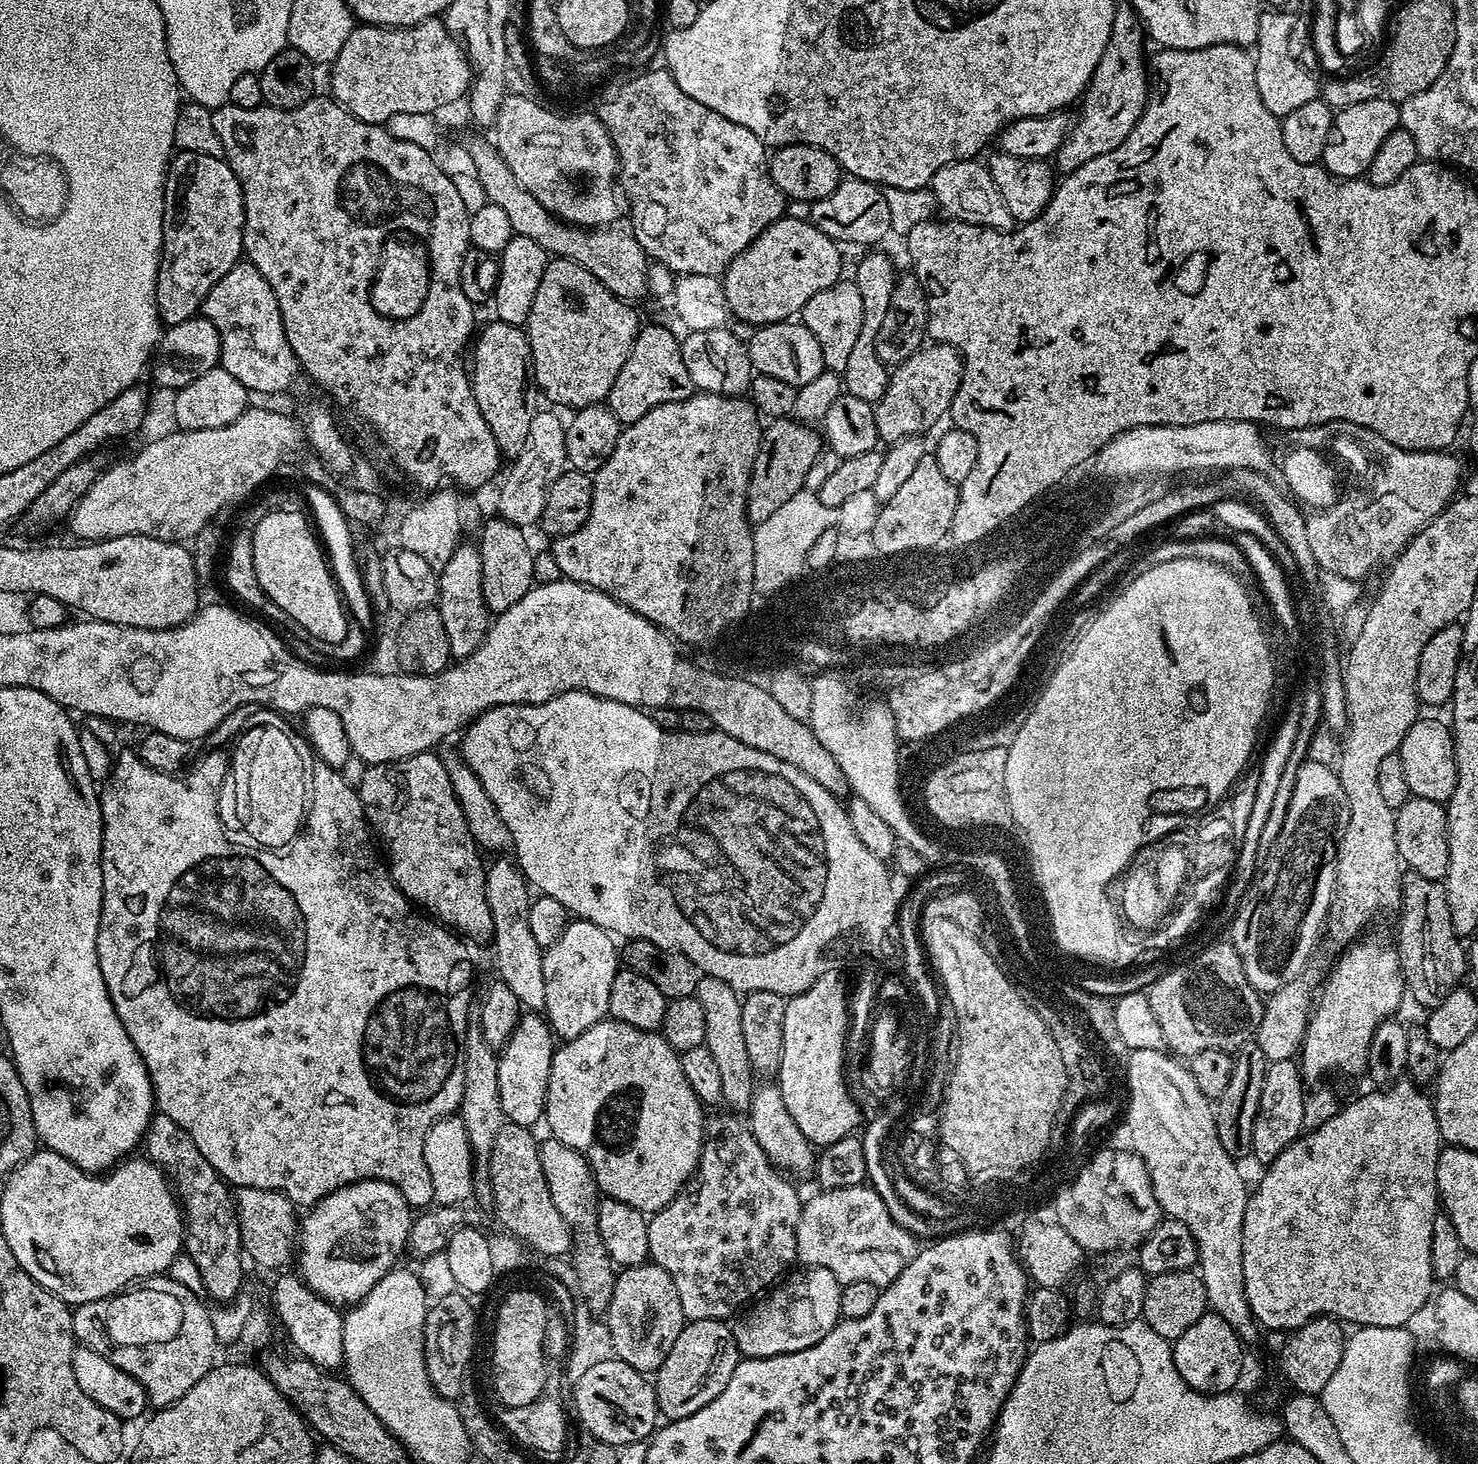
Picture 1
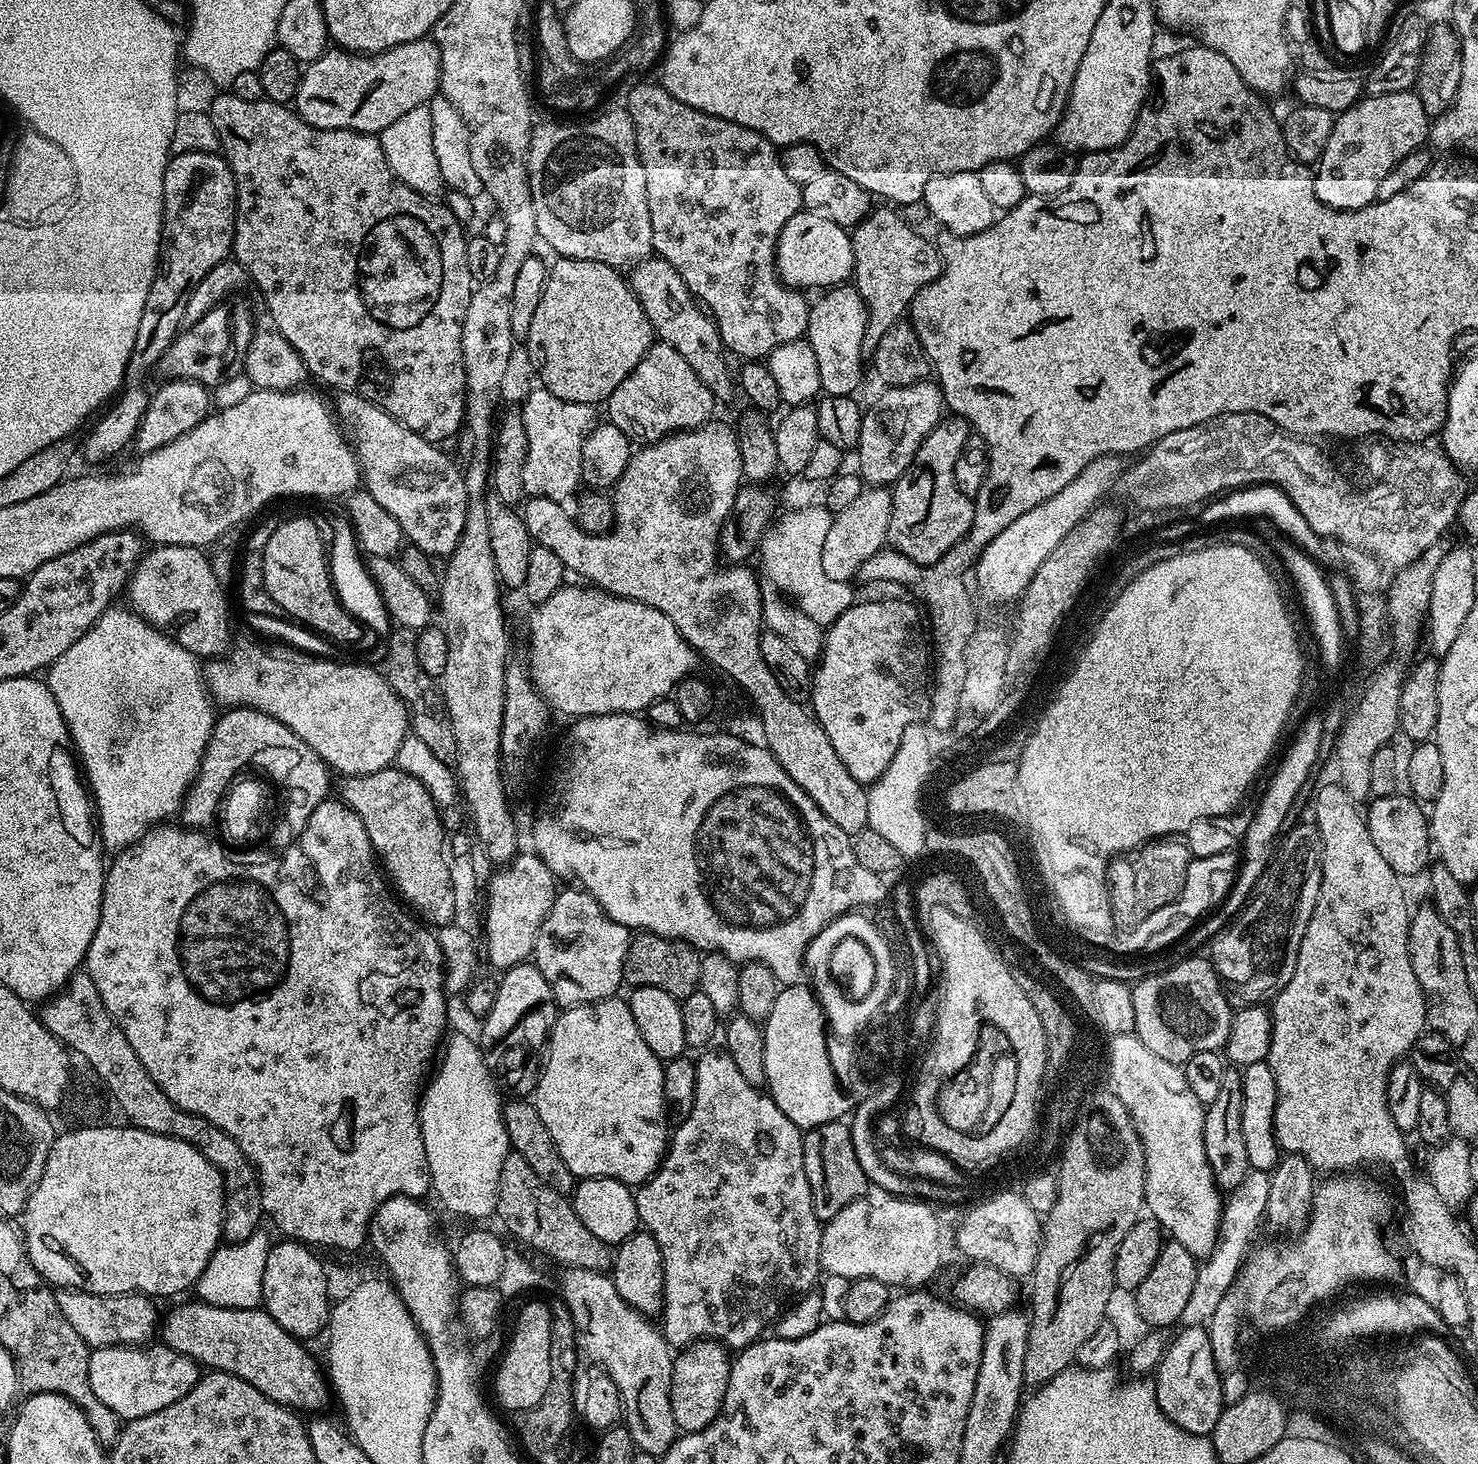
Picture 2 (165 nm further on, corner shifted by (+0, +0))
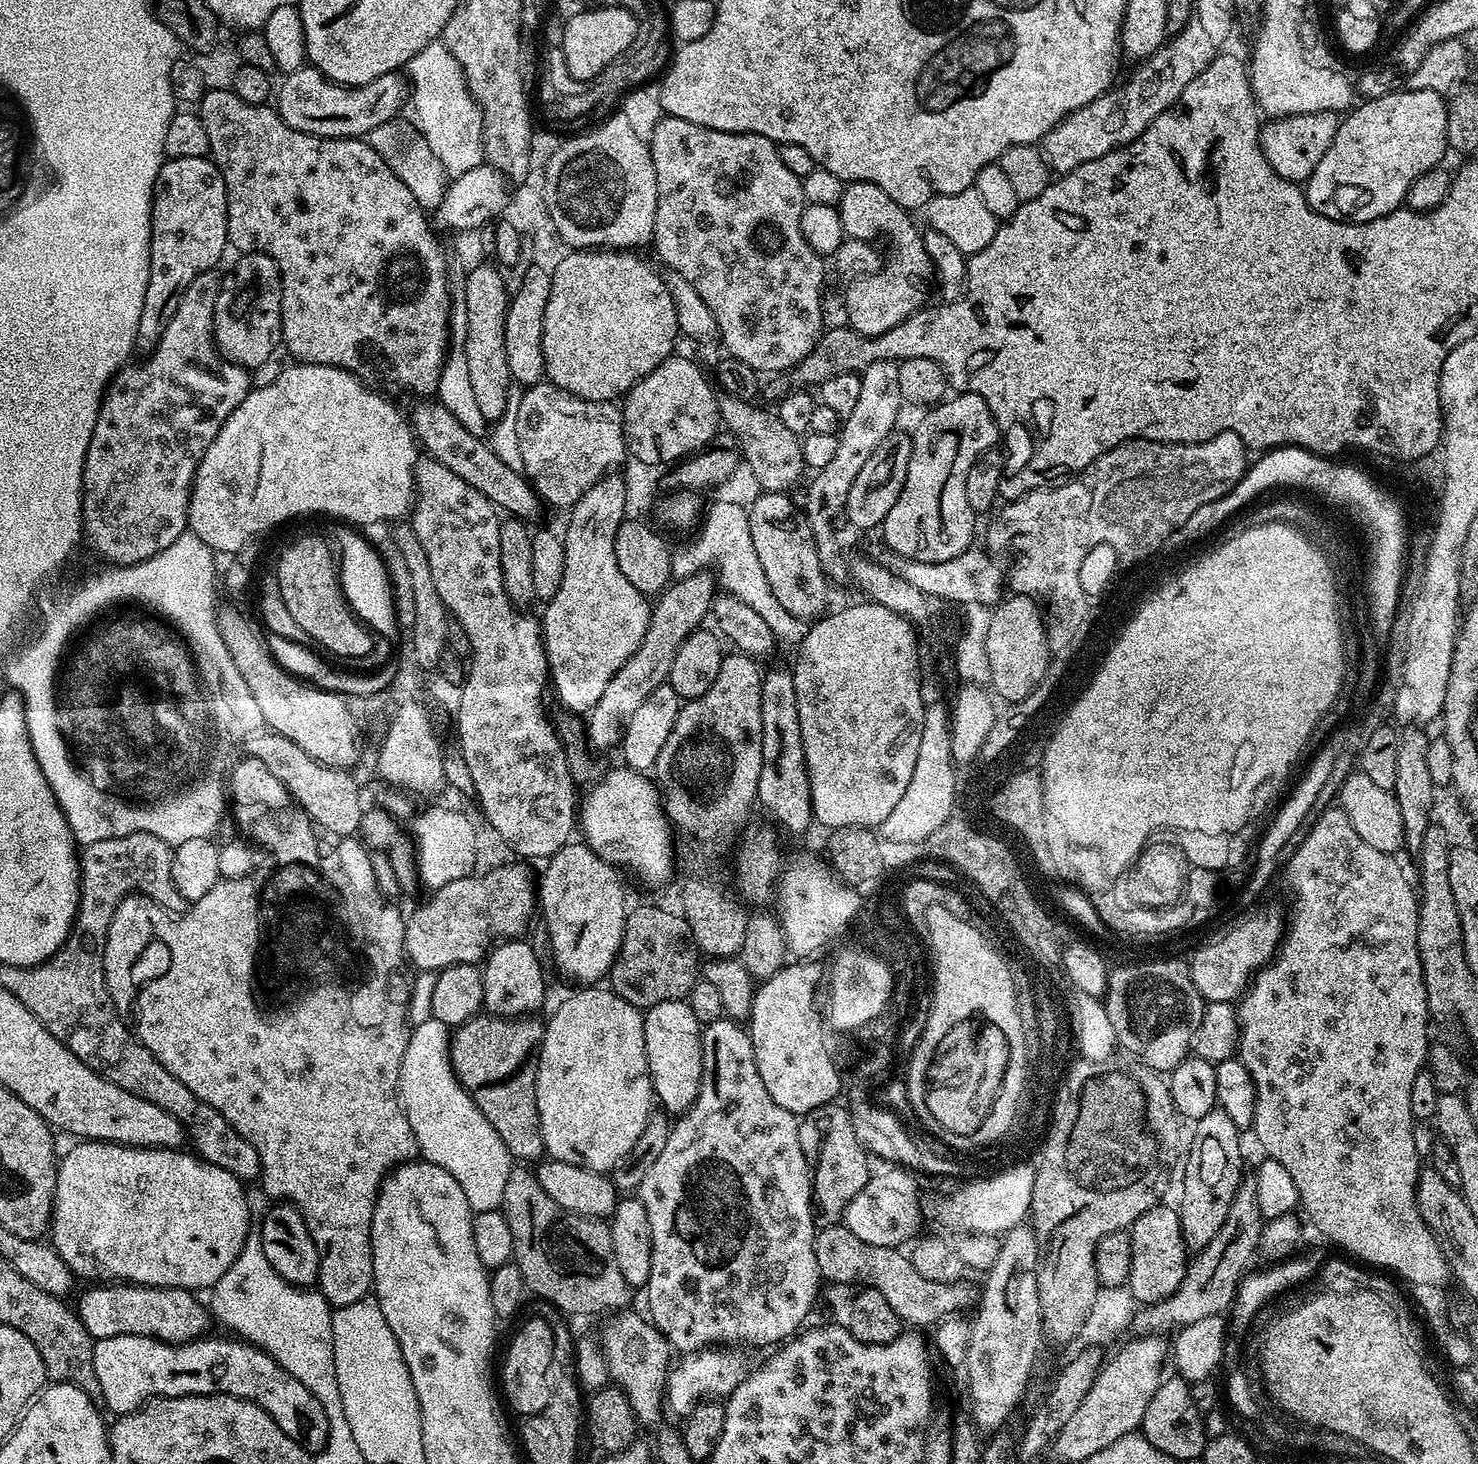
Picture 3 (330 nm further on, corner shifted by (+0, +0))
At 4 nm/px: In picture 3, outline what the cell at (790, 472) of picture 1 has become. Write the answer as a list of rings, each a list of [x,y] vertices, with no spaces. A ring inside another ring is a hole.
[[[705,570],[669,583],[655,597],[642,646],[638,646],[636,653],[621,666],[614,678],[606,682],[602,698],[598,698],[598,702],[594,702],[594,706],[586,714],[588,745],[592,750],[608,754],[615,744],[617,747],[623,741],[630,718],[634,718],[638,706],[642,706],[642,702],[646,702],[646,698],[650,698],[650,694],[654,694],[658,686],[667,684],[670,665],[674,663],[674,654],[678,654],[678,646],[682,646],[688,635],[703,625],[700,623],[704,619],[709,619],[712,600],[717,595],[717,577],[711,571]]]

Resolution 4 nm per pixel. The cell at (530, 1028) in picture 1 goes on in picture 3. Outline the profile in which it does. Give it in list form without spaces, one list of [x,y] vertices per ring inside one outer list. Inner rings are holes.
[[[508,938],[497,943],[482,964],[484,1008],[491,1015],[519,1018],[539,1013],[544,1004],[544,968],[540,956],[524,938]]]

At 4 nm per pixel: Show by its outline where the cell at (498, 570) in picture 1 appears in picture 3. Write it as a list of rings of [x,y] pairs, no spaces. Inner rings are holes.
[[[480,263],[468,276],[466,337],[466,357],[471,387],[482,416],[490,424],[502,417],[508,400],[509,386],[513,382],[510,366],[507,365],[505,336],[505,314],[508,312],[510,295],[503,273],[493,263],[491,264]]]

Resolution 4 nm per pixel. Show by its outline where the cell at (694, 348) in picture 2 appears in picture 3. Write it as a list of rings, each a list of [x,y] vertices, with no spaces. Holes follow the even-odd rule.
[[[724,394],[719,397],[720,418],[723,427],[729,428],[736,435],[738,452],[742,460],[754,470],[761,489],[765,492],[787,493],[800,479],[806,475],[802,450],[801,437],[794,430],[789,430],[780,421],[775,411],[767,412],[764,408],[755,408],[755,403],[739,400]]]

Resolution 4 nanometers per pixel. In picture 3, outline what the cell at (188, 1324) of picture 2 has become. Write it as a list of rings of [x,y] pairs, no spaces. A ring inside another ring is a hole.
[[[96,1282],[80,1296],[74,1311],[93,1341],[115,1336],[149,1336],[167,1344],[188,1344],[209,1335],[210,1312],[186,1288],[151,1288],[145,1284]]]

